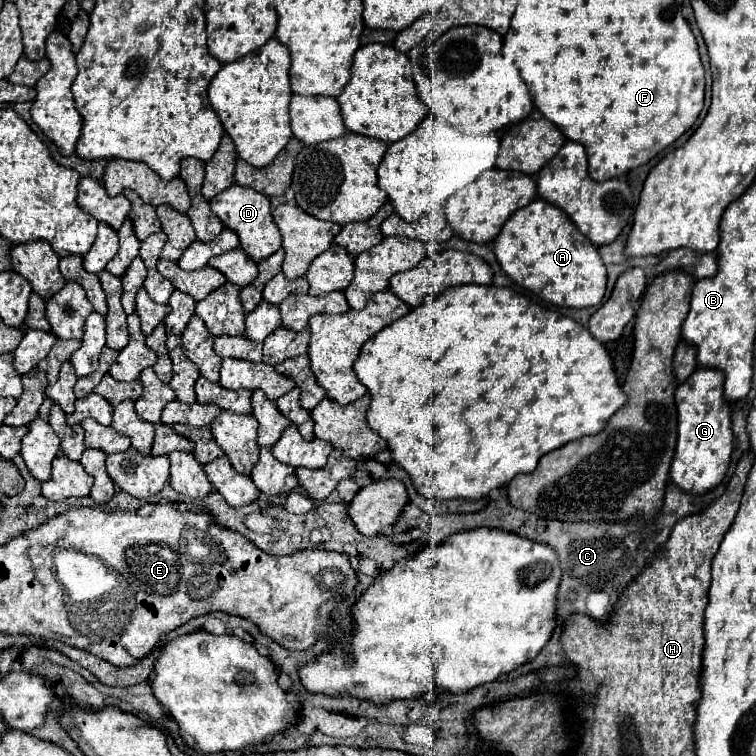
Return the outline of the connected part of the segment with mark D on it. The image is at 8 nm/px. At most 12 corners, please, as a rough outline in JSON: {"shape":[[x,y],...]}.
{"shape":[[231,185],[211,211],[263,261],[281,247],[269,199]]}

